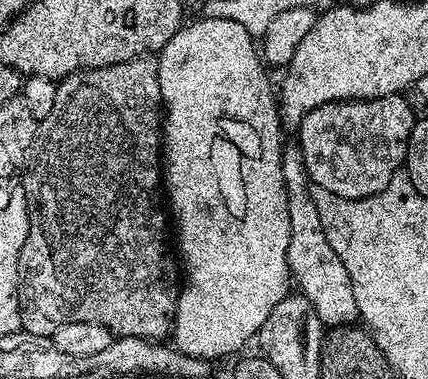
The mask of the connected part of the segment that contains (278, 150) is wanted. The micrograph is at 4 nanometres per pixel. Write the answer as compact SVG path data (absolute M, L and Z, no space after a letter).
M204 16L198 20L180 25L157 54L163 96L161 181L173 218L173 233L179 236L177 253L185 274L169 337L185 355L211 363L214 357L238 354L238 349L258 334L269 319L269 311L289 296L287 281L289 285L292 276L287 262L287 188L281 175L285 140L276 90L271 90L256 38L240 23Z

